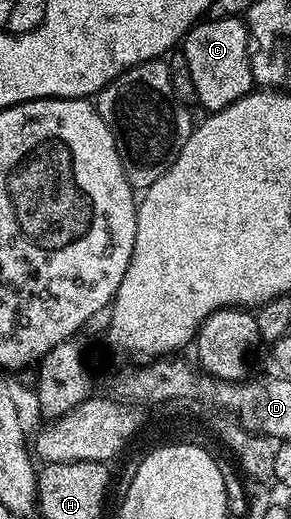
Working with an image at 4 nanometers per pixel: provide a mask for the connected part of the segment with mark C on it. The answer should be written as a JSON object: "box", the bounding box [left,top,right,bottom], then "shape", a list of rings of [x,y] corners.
{"box":[180,18,255,112],"shape":[[[203,18],[181,39],[180,51],[181,47],[190,83],[194,86],[194,95],[203,107],[203,112],[223,111],[228,105],[249,95],[255,86],[254,74],[250,68],[250,33],[241,18]]]}

